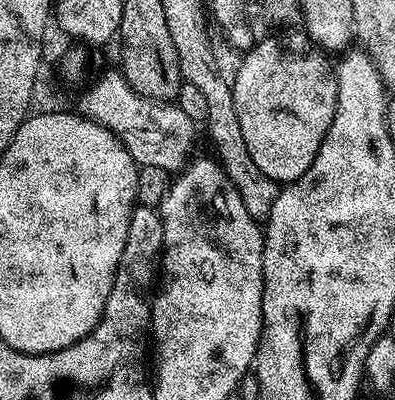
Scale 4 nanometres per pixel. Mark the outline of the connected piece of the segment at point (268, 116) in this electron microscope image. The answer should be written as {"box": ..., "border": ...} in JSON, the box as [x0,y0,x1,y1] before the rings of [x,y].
{"box":[231,31,337,186],"border":[[[286,31],[286,36],[265,36],[256,41],[244,53],[237,73],[231,76],[235,114],[239,114],[239,127],[243,130],[243,142],[251,154],[255,166],[267,174],[267,178],[284,186],[290,180],[298,180],[315,162],[319,146],[337,113],[337,74],[330,57],[318,48],[304,31]]]}

